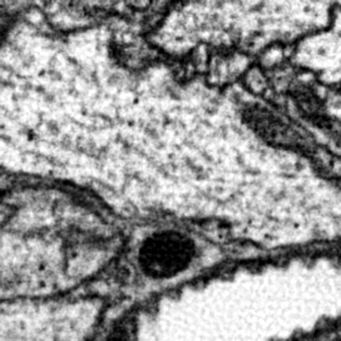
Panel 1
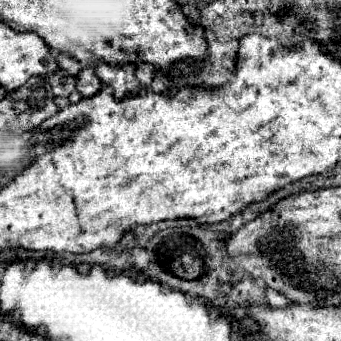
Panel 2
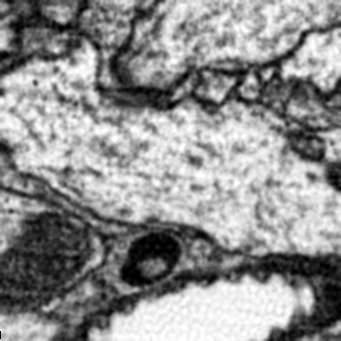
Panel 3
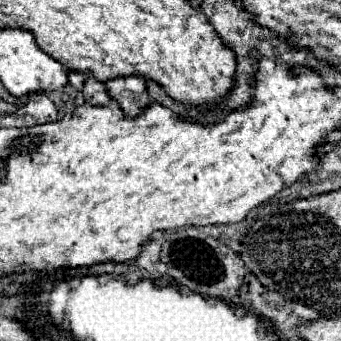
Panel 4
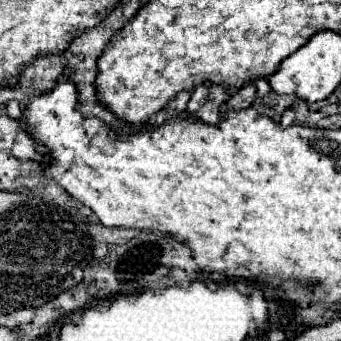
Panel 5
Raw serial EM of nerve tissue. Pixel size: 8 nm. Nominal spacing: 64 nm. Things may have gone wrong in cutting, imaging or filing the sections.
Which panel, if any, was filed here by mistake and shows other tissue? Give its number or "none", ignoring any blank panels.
none

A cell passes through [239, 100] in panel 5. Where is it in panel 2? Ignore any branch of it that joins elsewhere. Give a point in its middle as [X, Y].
[86, 83]

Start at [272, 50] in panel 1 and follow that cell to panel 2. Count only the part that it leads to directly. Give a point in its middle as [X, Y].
[71, 66]

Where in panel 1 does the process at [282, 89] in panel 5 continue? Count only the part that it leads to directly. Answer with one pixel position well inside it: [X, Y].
[331, 55]

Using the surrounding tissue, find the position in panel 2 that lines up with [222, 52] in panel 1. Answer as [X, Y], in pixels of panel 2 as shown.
[118, 52]

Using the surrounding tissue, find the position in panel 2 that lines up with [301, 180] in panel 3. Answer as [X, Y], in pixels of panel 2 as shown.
[39, 180]

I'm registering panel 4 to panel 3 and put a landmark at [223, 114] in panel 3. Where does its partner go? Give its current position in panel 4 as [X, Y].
[117, 114]

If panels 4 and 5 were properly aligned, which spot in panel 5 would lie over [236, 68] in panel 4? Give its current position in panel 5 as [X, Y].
[104, 68]

